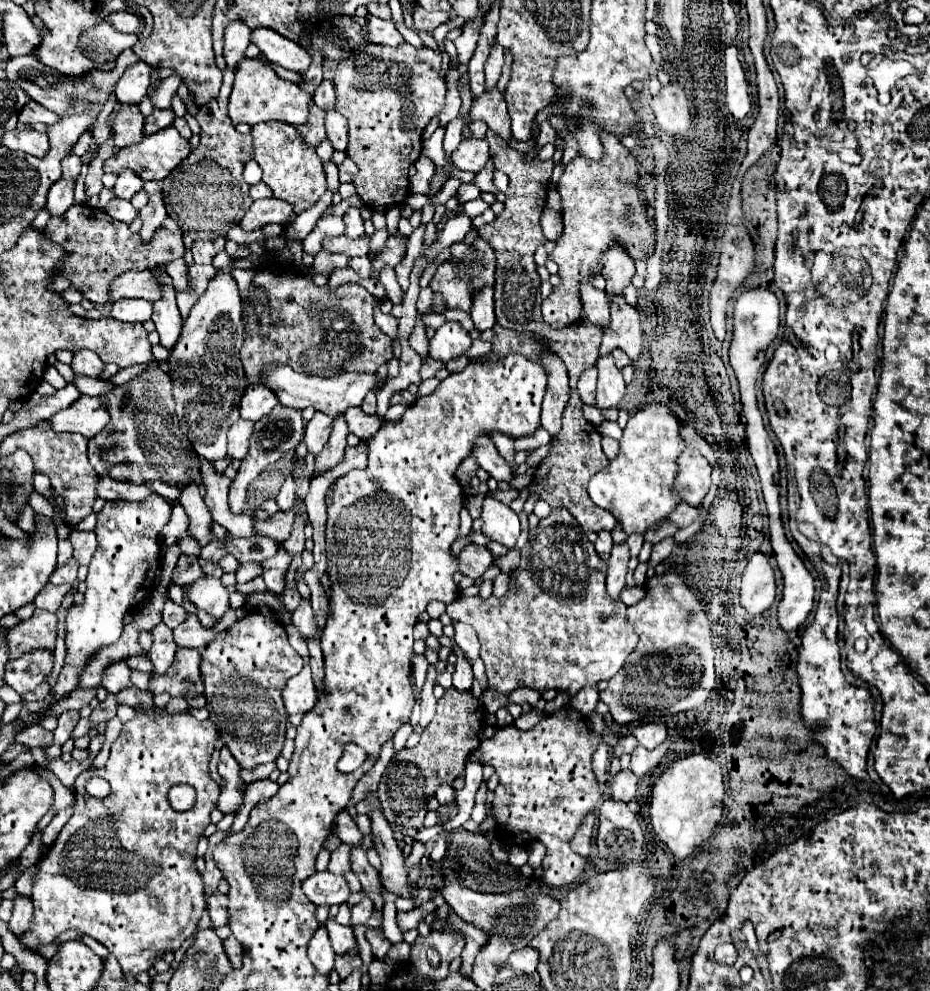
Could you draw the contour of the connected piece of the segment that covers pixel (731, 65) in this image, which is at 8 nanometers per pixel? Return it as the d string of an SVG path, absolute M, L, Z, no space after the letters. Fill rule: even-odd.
M734 43L724 51L724 83L728 111L736 120L742 120L752 111L752 99L748 95L746 75L738 61L738 47Z

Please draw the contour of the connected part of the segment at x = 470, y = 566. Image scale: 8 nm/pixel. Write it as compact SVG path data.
M466 545L458 555L458 571L470 579L480 579L482 573L492 565L492 553L480 545Z

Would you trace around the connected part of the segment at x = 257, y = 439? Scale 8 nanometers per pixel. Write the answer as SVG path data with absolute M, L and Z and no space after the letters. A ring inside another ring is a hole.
M274 407L270 415L266 415L264 419L260 419L254 427L254 433L252 433L252 439L250 439L250 449L248 449L248 455L242 459L240 467L238 467L238 475L230 487L230 509L232 513L242 513L242 507L244 507L244 501L246 501L246 489L248 489L248 483L258 477L268 465L272 465L274 461L278 461L286 451L292 451L296 449L296 445L302 441L304 437L304 425L302 425L302 415L300 411L294 411L290 407Z

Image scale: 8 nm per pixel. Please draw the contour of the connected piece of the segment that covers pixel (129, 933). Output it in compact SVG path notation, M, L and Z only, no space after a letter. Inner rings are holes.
M142 707L136 709L136 717L130 719L128 723L124 723L122 727L122 733L120 737L112 743L110 747L110 757L106 761L104 767L98 767L98 769L88 769L84 773L80 773L76 777L76 785L74 785L74 791L76 791L76 805L74 805L74 815L68 819L68 823L62 827L58 839L54 841L52 847L48 847L48 851L40 857L40 861L36 863L36 879L32 883L32 903L36 903L36 909L34 909L34 931L28 931L26 937L22 937L20 941L34 949L36 945L40 943L52 943L54 937L66 929L76 929L80 933L86 933L90 937L94 937L96 941L100 941L120 963L124 975L138 975L142 971L148 971L156 959L160 959L166 951L176 951L186 937L190 937L194 931L196 931L196 925L198 925L198 919L202 917L204 913L204 891L202 891L202 877L200 873L196 871L196 843L200 841L200 837L204 835L204 829L210 825L210 811L216 807L216 795L218 795L218 783L212 781L208 777L208 763L210 763L210 757L214 753L214 743L218 739L218 731L216 731L216 725L206 719L206 721L198 721L194 719L190 713L168 713L166 709L158 709L158 713L154 717L150 717ZM92 775L98 775L102 779L106 779L110 783L110 795L104 797L104 799L96 799L96 797L90 797L84 789L86 781L92 777ZM176 783L188 783L188 785L198 785L198 791L196 791L196 803L192 809L184 811L184 813L176 813L166 795L168 795L168 789Z

